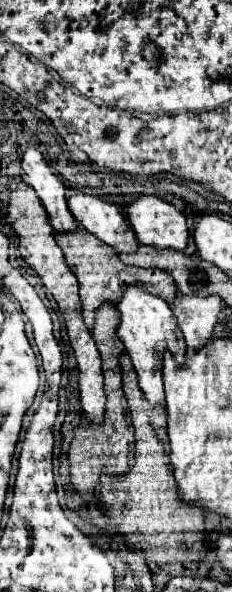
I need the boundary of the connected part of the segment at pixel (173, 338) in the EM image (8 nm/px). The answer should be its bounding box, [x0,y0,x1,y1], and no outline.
[116,285,186,403]

